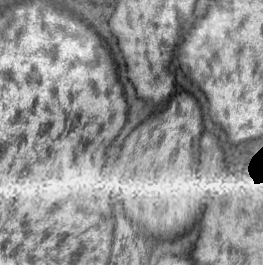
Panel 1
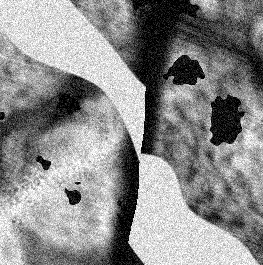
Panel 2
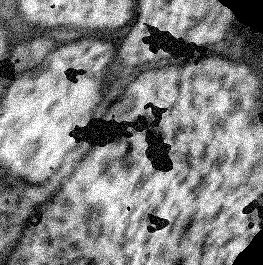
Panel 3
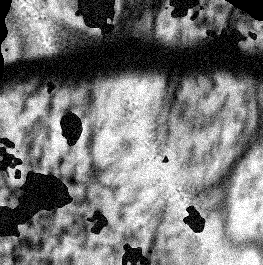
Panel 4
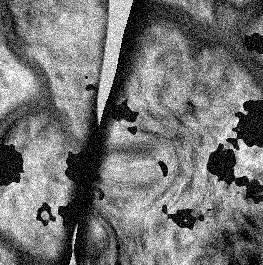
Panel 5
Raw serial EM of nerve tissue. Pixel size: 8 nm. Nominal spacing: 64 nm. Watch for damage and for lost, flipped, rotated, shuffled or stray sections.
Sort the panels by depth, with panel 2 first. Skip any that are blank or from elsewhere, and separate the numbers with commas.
2, 1, 5, 3, 4

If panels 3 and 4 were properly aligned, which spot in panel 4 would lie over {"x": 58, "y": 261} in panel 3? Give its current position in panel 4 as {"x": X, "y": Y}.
{"x": 109, "y": 246}

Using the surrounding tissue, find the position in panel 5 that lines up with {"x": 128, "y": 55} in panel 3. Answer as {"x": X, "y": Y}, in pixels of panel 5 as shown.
{"x": 70, "y": 109}

